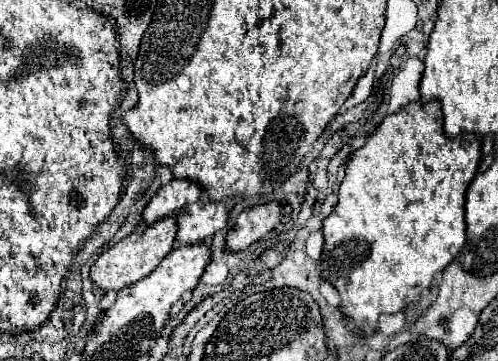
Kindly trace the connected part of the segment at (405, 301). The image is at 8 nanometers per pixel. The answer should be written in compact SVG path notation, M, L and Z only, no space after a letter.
M438 101L410 103L402 111L384 117L380 127L366 141L366 145L358 149L362 153L354 153L352 159L348 161L346 177L340 183L340 189L338 189L338 203L336 203L332 215L324 219L324 251L322 251L322 259L318 263L318 271L320 271L322 279L330 281L334 285L334 289L340 293L342 315L356 325L356 335L358 337L364 337L364 325L370 327L372 331L376 331L378 329L378 317L382 313L398 313L404 307L408 307L424 289L430 287L434 275L438 271L442 271L448 263L452 263L456 259L456 255L460 253L460 249L464 247L464 241L466 241L466 223L464 223L464 199L466 197L464 195L466 195L466 189L468 189L468 185L470 185L470 181L476 173L476 167L480 163L480 155L482 155L480 153L480 139L476 135L464 135L464 137L458 137L458 139L450 139L444 133L442 121L444 119L442 119L442 111L440 111Z

